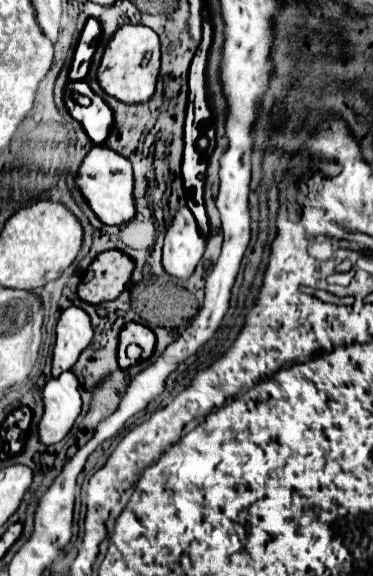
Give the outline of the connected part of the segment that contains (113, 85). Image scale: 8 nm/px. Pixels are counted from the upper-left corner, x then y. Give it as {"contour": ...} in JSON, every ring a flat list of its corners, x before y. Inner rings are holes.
{"contour":[[124,25,110,39,102,63,98,67,100,87,122,103,146,103,156,93,156,79,160,73,160,37,144,25]]}

